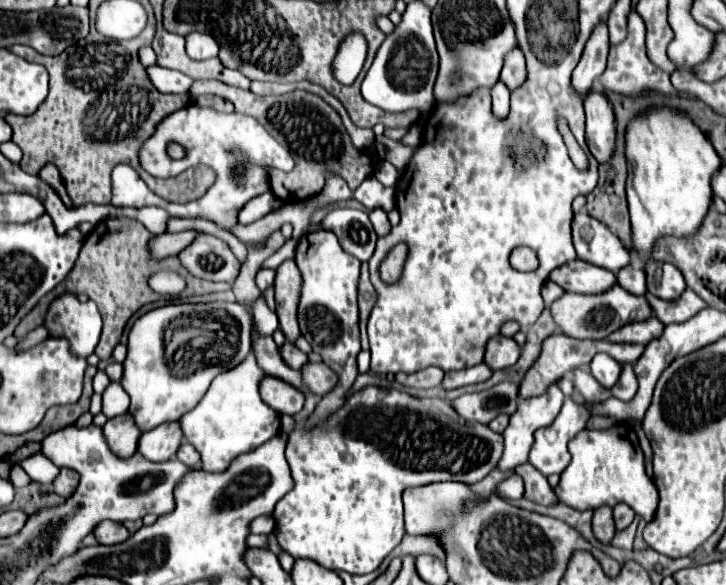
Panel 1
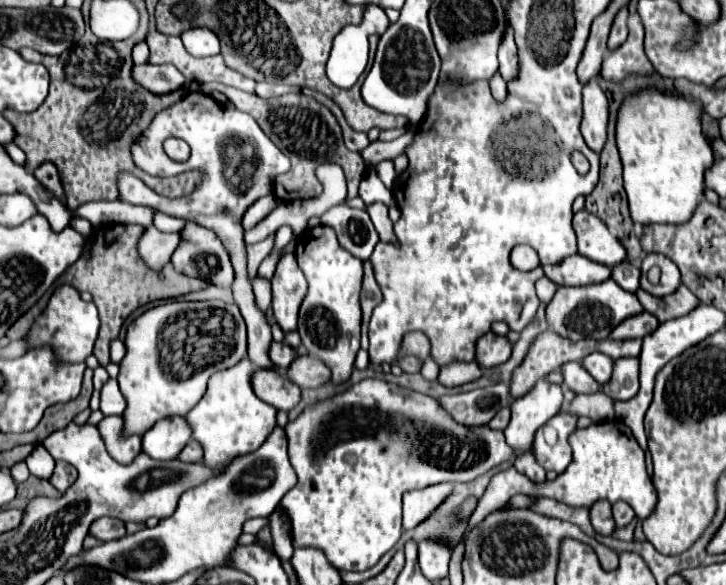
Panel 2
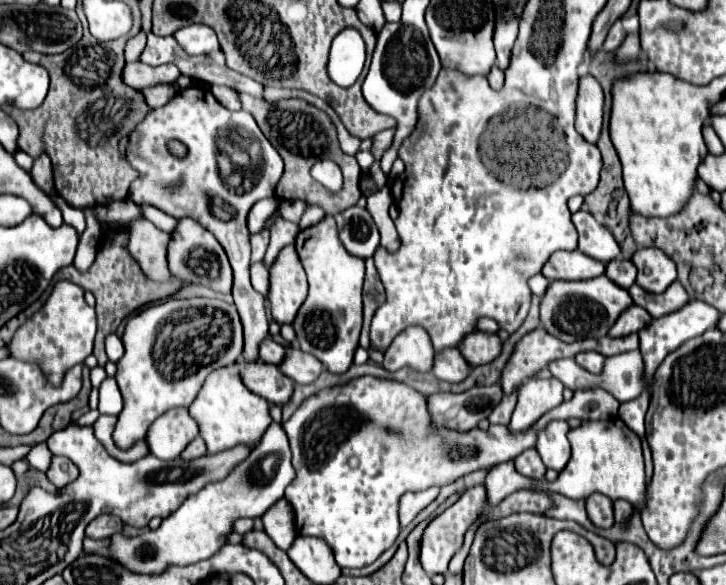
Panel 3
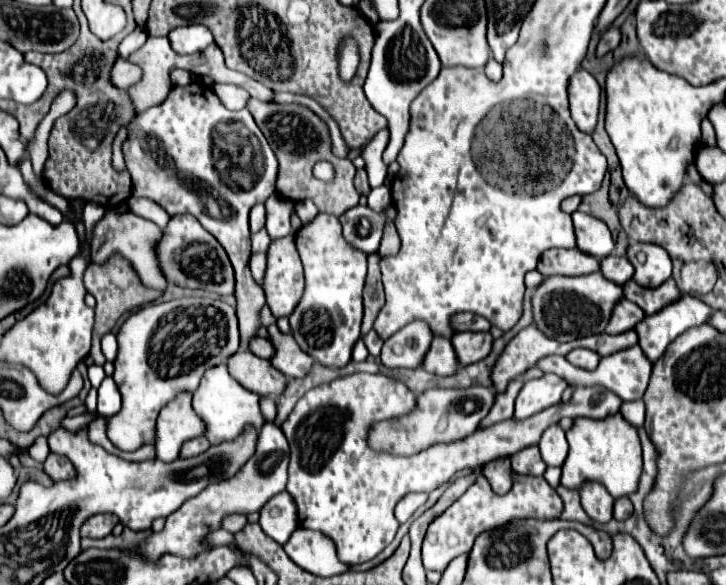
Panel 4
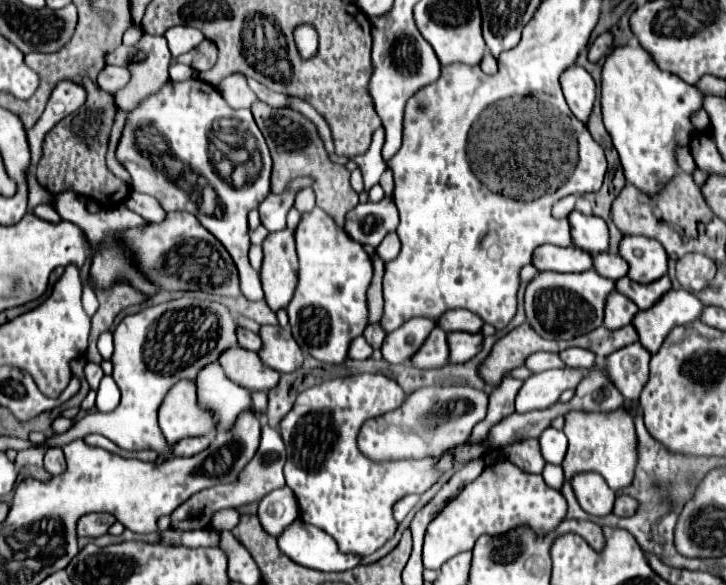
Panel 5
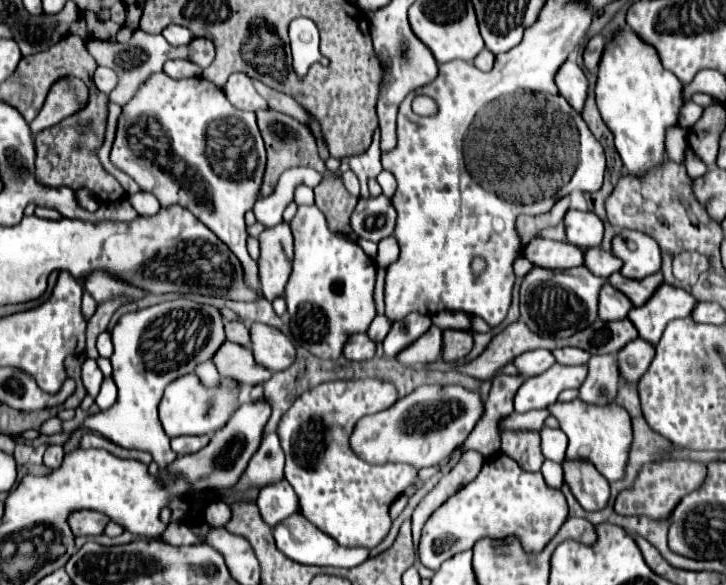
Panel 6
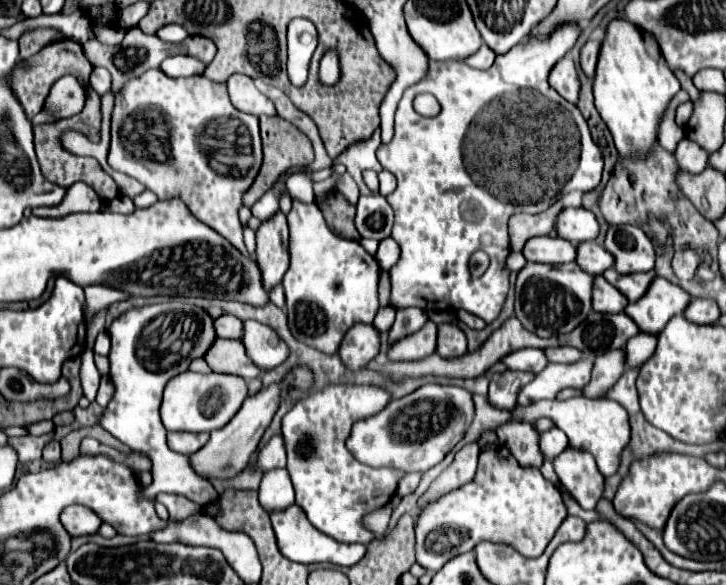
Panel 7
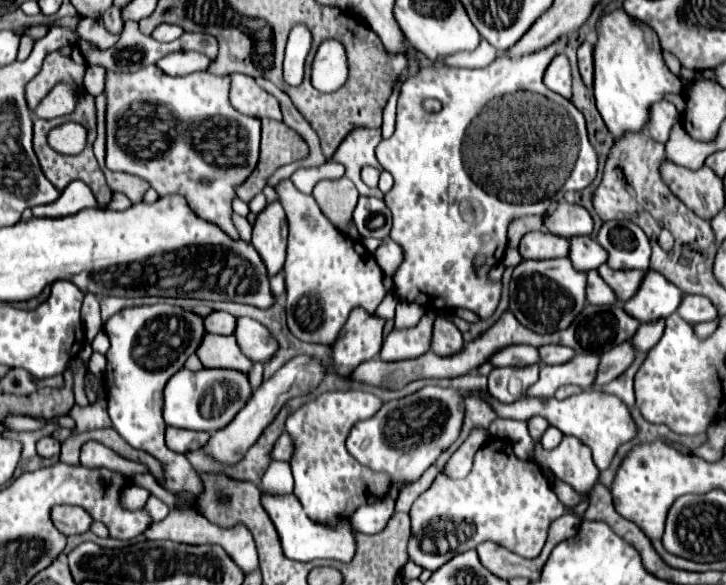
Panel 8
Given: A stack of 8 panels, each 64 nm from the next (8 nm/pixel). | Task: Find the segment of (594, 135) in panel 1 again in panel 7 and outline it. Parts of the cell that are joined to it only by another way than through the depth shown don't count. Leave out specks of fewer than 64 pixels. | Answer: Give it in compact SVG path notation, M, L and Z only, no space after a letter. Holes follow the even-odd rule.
M564 56L560 60L560 64L554 64L554 68L548 76L548 82L560 96L564 96L568 102L576 104L578 92L580 92L580 80L578 80L576 68L574 68L574 62L570 56Z

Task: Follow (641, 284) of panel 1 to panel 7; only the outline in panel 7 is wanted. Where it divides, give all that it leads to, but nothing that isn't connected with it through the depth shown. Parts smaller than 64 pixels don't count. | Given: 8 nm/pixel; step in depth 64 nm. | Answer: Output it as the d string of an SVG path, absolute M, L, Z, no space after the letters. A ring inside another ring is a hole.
M590 240L590 242L580 242L576 246L576 264L588 274L602 274L604 270L612 268L614 260L606 248Z

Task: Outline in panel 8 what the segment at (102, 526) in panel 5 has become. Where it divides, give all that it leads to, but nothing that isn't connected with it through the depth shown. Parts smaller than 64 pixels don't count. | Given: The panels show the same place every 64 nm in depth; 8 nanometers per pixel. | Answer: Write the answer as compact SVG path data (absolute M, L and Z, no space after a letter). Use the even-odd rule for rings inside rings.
M54 506L50 510L50 518L64 536L82 534L90 530L90 524L92 524L90 514L84 512L84 508L80 506Z

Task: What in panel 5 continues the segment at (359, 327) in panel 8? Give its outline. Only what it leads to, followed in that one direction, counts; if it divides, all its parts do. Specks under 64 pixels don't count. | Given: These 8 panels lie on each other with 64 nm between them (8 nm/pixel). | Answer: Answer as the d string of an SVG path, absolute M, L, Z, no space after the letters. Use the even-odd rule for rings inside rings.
M358 336L350 342L350 348L348 348L348 358L352 360L366 360L372 356L372 346L364 340L364 336Z

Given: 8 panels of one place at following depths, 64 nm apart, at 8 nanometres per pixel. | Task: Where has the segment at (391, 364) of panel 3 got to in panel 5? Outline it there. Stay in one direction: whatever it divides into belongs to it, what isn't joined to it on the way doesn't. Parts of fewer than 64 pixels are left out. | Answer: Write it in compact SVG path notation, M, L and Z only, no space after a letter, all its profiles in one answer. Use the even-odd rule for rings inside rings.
M410 318L406 324L390 332L382 344L382 356L390 364L404 364L410 360L412 352L420 348L422 340L428 338L428 332L432 332L436 324L426 318Z

